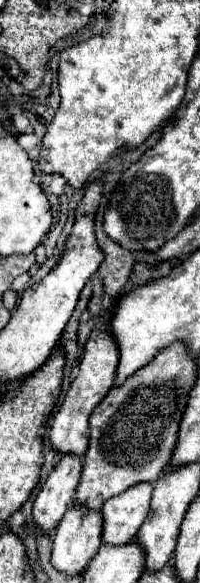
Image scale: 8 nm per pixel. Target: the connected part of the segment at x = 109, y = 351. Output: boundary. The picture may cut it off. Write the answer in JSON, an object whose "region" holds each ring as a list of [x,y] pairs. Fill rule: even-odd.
{"region":[[[106,313],[94,327],[94,331],[84,347],[84,355],[78,365],[78,373],[66,393],[66,399],[64,399],[60,411],[56,413],[56,417],[50,425],[52,449],[56,453],[60,453],[62,457],[64,455],[84,457],[86,447],[88,447],[88,417],[94,411],[94,407],[106,397],[108,389],[114,385],[114,369],[118,365],[118,349],[114,345],[114,339],[108,337],[108,329],[106,329],[108,317],[110,317],[110,313]]]}

